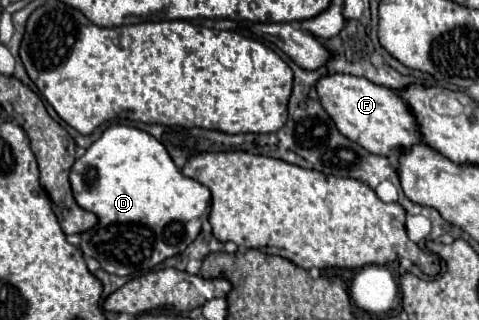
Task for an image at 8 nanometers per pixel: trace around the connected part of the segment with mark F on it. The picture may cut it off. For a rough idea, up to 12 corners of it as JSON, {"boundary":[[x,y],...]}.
{"boundary":[[348,73],[320,77],[344,137],[384,157],[422,141],[398,93]]}

